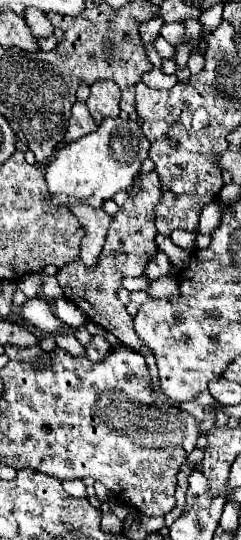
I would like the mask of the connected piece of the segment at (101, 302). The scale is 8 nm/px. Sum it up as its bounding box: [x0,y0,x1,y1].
[56,171,160,383]

